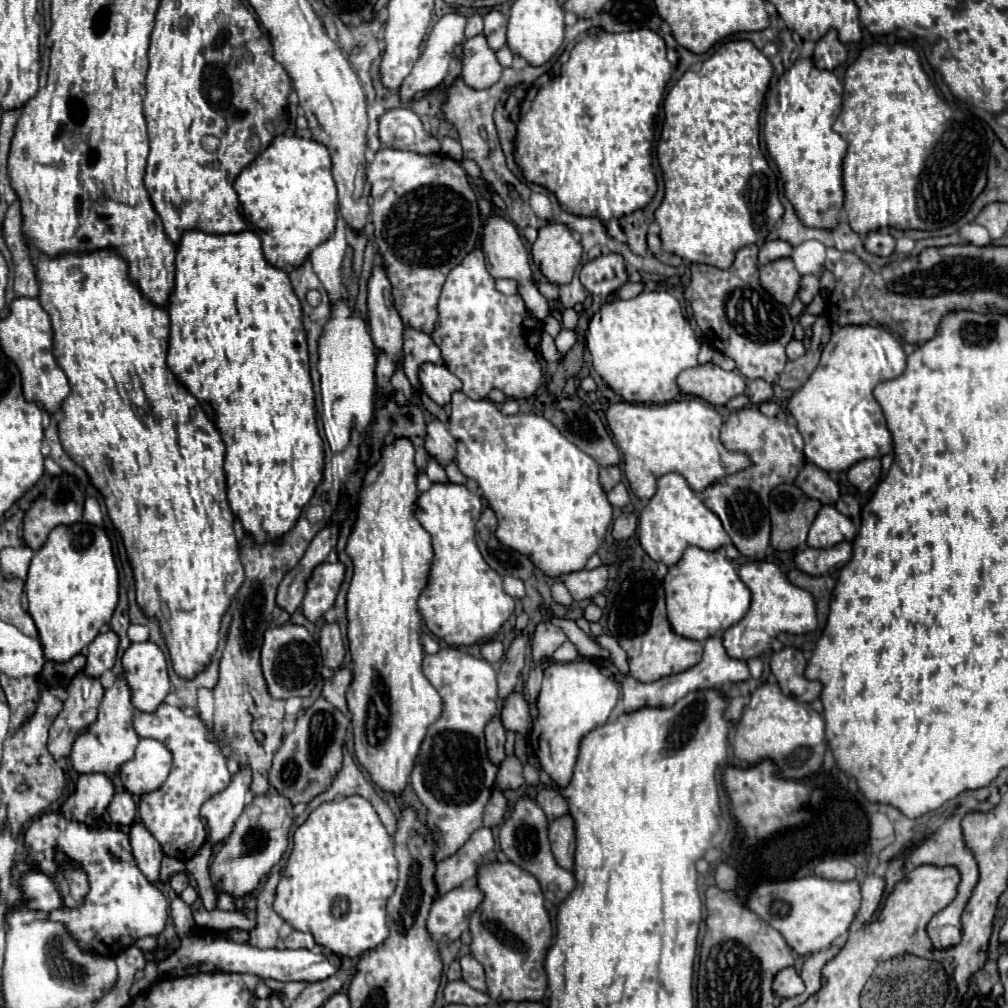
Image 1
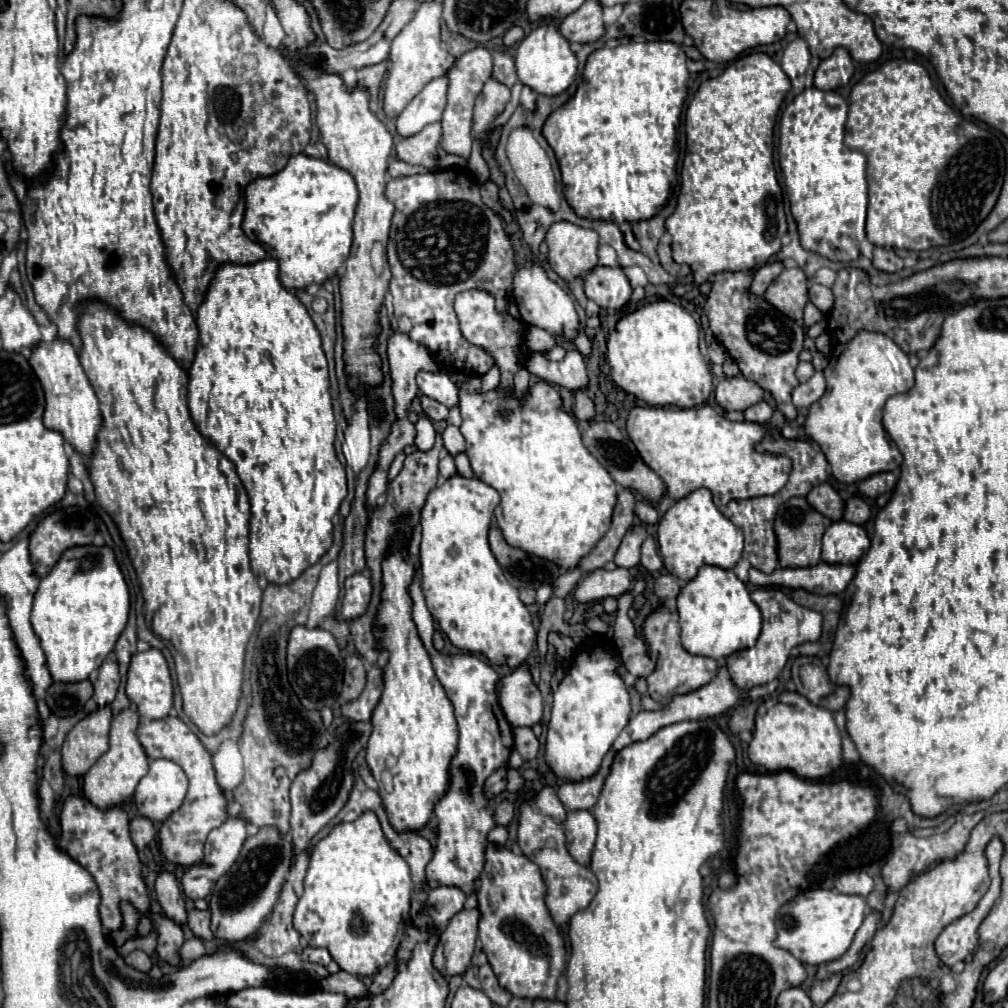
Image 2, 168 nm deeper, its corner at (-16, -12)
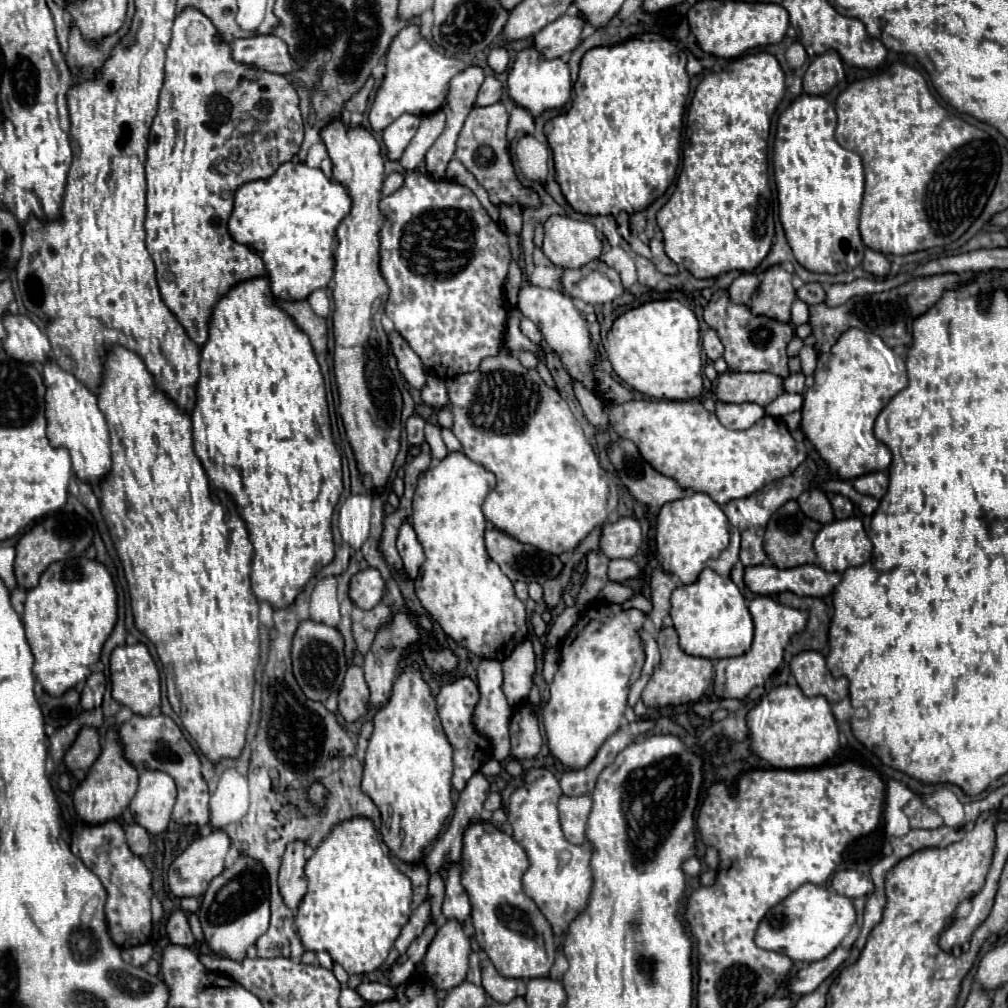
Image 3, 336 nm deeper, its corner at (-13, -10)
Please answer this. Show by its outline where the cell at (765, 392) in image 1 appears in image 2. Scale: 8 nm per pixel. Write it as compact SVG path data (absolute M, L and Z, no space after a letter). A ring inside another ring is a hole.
M758 402L758 404L744 410L744 418L748 422L756 422L756 424L768 422L772 418L772 414L774 414L774 408L770 402Z

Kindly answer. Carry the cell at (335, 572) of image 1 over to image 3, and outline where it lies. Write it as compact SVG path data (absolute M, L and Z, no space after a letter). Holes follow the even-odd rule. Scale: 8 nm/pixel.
M375 568L357 572L349 582L349 598L361 610L375 608L385 594L385 584Z

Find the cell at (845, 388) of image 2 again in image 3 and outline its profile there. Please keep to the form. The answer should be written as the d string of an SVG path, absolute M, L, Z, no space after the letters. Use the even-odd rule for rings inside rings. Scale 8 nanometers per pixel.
M849 328L827 356L819 358L815 386L805 392L801 428L821 458L843 480L861 474L887 470L891 464L889 448L873 434L873 424L881 408L907 386L905 362L879 336Z

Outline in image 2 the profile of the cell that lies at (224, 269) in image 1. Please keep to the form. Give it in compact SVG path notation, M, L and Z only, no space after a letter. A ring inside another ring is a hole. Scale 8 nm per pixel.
M272 258L260 260L256 264L224 264L214 280L210 282L210 288L206 292L204 304L198 308L198 348L196 358L190 366L190 382L188 382L188 406L192 420L198 428L198 432L214 444L234 466L242 480L242 486L246 488L248 500L250 500L250 564L252 572L256 576L266 576L270 584L288 584L296 580L308 566L316 564L332 546L332 518L338 514L340 502L346 498L346 472L340 460L336 458L334 450L334 438L336 438L336 422L332 412L332 400L330 400L330 384L328 384L328 366L320 344L320 334L306 312L306 308L300 304L300 300L288 292L278 278L278 262Z

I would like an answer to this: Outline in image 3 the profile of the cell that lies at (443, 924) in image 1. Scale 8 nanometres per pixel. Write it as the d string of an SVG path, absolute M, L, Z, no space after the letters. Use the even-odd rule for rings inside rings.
M447 920L435 934L423 960L427 980L439 990L451 990L465 980L471 942L459 920Z

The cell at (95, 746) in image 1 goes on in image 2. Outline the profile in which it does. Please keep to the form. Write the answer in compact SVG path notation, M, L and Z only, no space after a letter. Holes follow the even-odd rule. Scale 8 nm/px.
M134 708L122 710L110 728L110 750L98 758L98 762L84 774L82 792L84 796L96 804L96 808L114 808L128 802L136 790L140 778L148 772L148 756L136 738L138 728L138 712Z

